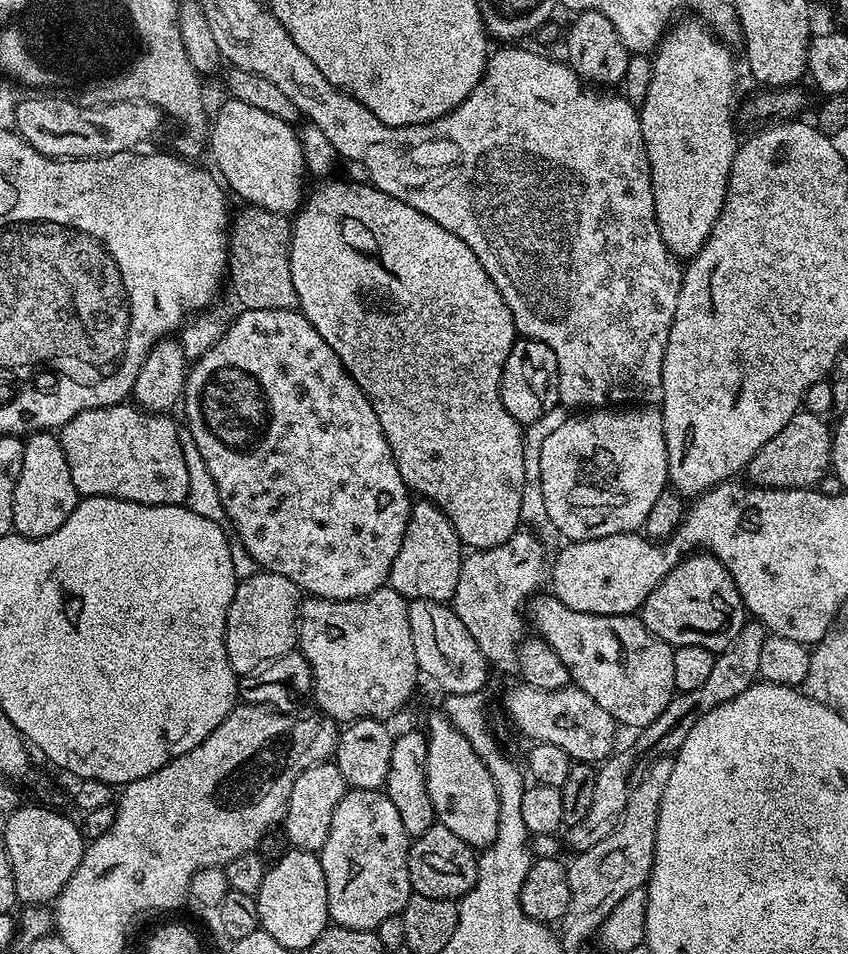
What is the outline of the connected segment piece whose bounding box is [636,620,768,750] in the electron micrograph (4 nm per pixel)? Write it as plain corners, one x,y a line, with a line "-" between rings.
757,620
745,621
738,638
731,641
724,652
720,652
714,662
714,670
710,672
706,682
696,691
677,693
667,704
662,714
654,722
639,729
636,746
640,750
648,750
654,747
662,738
666,737
680,721
686,719
696,708
707,710
714,708
730,698
736,697
742,690
748,689
759,677
760,653
763,642
768,634
764,625

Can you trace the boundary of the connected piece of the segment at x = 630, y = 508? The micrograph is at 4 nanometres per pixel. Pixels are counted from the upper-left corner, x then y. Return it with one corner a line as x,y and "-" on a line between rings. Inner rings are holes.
624,406
619,410
569,415
565,425
555,430
542,445
541,482
550,521
561,537
575,542
636,532
650,514
654,502
658,502
658,494
662,494
669,483
663,411
656,406

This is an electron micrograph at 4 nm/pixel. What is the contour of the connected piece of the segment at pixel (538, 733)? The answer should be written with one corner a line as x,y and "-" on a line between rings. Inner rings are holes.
523,682
517,684
517,688
505,698
504,704
508,707
509,718
524,735
529,736
529,741
558,746
566,750
566,754
573,761
603,762
613,754
616,748
617,722
609,712
602,710
602,706
598,706
598,702
594,702
594,698
590,698
590,694
575,686
558,690
538,690

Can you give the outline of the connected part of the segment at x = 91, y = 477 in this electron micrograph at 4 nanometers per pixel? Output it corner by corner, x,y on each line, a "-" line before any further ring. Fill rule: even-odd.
132,402
123,404
112,404
109,408
91,408
80,412
70,422
66,422
63,428
59,429
60,445
66,454
66,462
70,466
70,478
74,482
77,493
81,497
86,496
113,496
115,500
129,500
135,504
178,504
183,505
188,499
188,487
190,486
190,474
186,474
186,458
182,456
181,433
176,433
176,424
173,417
168,414
157,414
145,412
143,408

